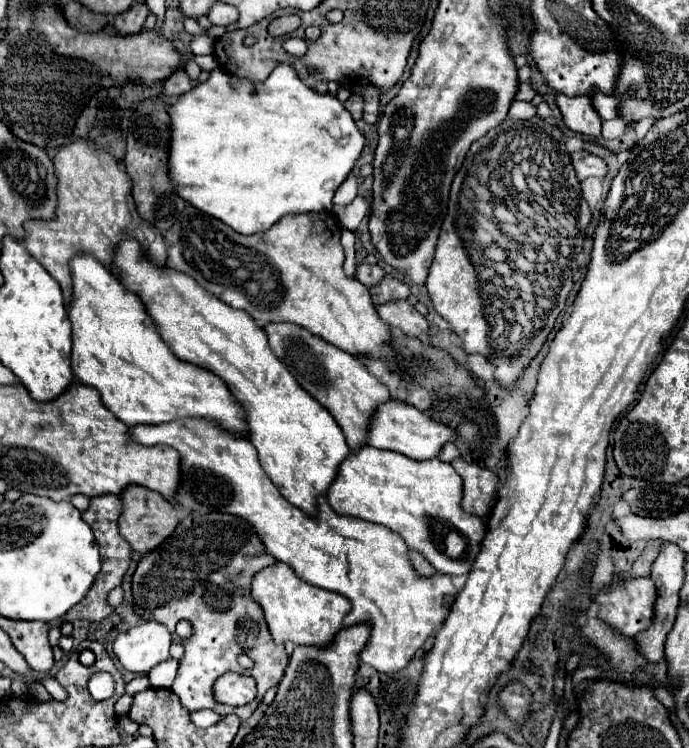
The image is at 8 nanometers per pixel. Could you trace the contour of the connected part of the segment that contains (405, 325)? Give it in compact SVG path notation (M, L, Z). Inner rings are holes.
M407 301L385 303L383 307L377 307L377 311L385 323L389 323L395 329L401 329L407 337L421 337L429 331L427 319Z

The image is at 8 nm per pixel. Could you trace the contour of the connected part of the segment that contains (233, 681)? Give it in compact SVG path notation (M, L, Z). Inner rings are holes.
M225 673L213 685L215 699L231 706L246 705L255 699L255 679L237 673ZM228 695L241 695L241 699L228 698Z

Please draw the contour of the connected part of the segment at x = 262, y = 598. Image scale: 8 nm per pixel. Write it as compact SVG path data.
M277 561L261 569L251 583L251 597L263 609L267 627L275 643L293 641L295 645L327 645L343 627L341 621L349 613L351 603L339 593L317 589L301 581L291 567Z

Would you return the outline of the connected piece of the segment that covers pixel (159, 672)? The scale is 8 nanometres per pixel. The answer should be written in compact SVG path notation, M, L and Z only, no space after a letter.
M167 659L167 661L159 663L159 665L155 665L149 671L149 675L147 675L149 681L151 681L151 687L165 687L165 689L169 689L173 679L175 679L175 675L177 675L177 665L179 663L175 659Z

